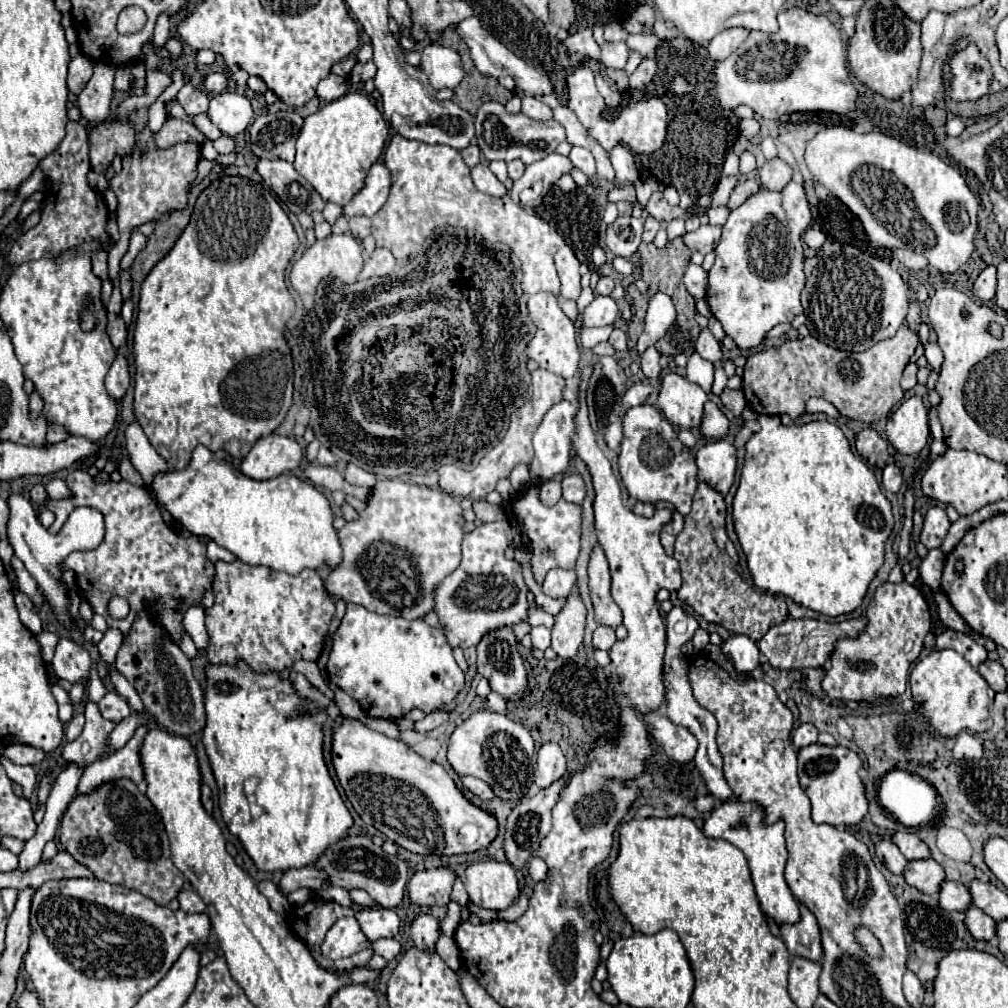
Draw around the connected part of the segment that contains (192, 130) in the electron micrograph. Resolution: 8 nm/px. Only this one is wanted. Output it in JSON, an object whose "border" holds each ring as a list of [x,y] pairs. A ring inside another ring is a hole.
{"border":[[[175,117],[167,119],[165,125],[157,133],[153,133],[151,137],[153,137],[155,145],[161,149],[167,149],[179,141],[197,141],[199,145],[207,141],[205,135],[195,125],[191,125],[183,119],[175,119]]]}

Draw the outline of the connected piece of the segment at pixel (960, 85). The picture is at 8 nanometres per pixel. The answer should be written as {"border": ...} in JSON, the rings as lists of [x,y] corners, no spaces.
{"border":[[[967,45],[963,51],[953,55],[951,71],[953,71],[951,99],[977,101],[979,97],[989,93],[991,67],[975,45]]]}

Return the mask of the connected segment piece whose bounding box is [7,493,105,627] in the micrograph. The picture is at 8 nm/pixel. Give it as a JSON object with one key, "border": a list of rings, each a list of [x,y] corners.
{"border":[[[13,493],[13,495],[9,495],[7,503],[9,503],[9,511],[11,511],[9,513],[9,523],[7,523],[7,537],[9,537],[9,543],[11,543],[13,551],[15,551],[15,557],[19,557],[25,563],[27,571],[33,575],[33,579],[39,585],[39,589],[43,591],[43,595],[51,603],[59,623],[69,627],[73,621],[69,617],[69,601],[67,601],[67,595],[65,595],[65,587],[59,581],[61,579],[59,563],[73,551],[87,551],[87,549],[91,549],[91,543],[97,543],[97,547],[101,545],[103,535],[105,535],[103,515],[97,509],[79,507],[79,509],[75,509],[69,515],[69,519],[65,521],[63,529],[59,531],[59,535],[51,535],[45,527],[41,527],[39,519],[37,519],[37,513],[31,507],[29,499]]]}

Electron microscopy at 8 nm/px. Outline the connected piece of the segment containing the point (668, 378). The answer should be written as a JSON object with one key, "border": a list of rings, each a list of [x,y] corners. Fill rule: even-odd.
{"border":[[[669,373],[665,375],[659,391],[657,405],[661,413],[675,427],[697,429],[703,419],[703,403],[707,395],[695,383],[689,383],[685,377]]]}

